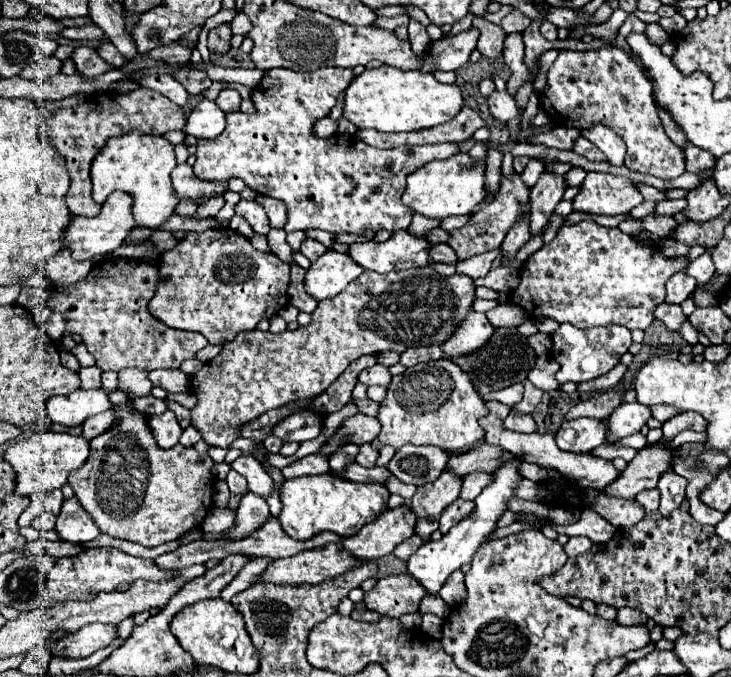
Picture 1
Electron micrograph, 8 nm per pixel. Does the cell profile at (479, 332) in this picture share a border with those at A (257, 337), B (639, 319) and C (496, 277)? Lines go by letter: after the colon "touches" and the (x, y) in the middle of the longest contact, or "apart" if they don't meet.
A: touches (456, 329)
B: apart
C: apart

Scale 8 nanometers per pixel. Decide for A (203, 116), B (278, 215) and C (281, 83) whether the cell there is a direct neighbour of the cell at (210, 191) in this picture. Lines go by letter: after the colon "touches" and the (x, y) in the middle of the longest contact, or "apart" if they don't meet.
A: apart
B: apart
C: touches (206, 179)

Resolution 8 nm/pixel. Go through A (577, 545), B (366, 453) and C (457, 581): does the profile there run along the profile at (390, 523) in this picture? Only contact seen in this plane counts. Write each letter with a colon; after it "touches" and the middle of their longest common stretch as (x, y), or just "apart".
A: apart
B: apart
C: apart

